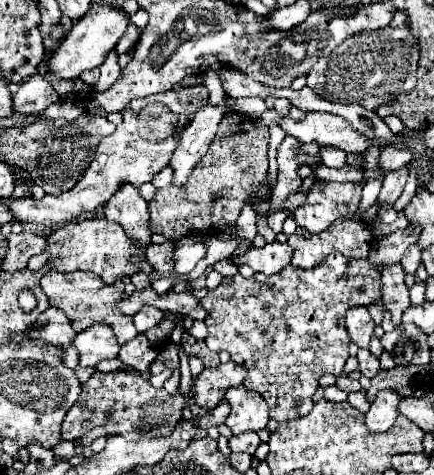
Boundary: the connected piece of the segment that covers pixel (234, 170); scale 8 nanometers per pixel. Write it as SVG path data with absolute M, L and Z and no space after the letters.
M229 111L221 125L219 131L209 147L209 151L201 157L201 161L193 167L193 173L189 175L189 181L183 187L165 187L155 193L155 197L149 201L149 227L167 239L181 239L187 233L193 231L217 231L225 223L235 223L239 217L239 211L249 197L251 191L257 191L259 197L265 197L265 187L267 187L268 173L268 145L269 129L267 127L257 127L249 117Z

